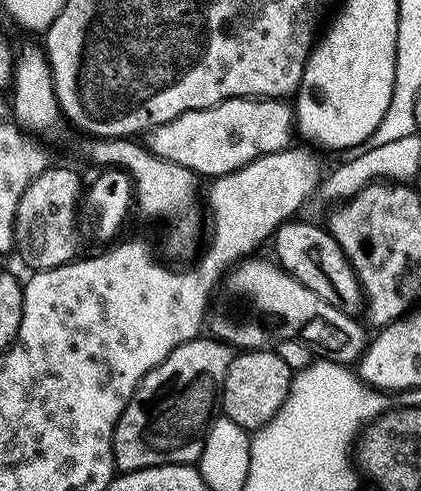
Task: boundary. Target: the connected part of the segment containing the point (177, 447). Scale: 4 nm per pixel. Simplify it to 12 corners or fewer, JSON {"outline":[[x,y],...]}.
{"outline":[[178,345],[115,424],[116,470],[198,462],[232,346]]}

